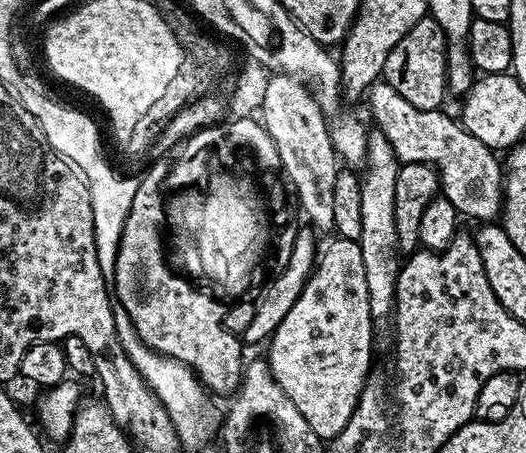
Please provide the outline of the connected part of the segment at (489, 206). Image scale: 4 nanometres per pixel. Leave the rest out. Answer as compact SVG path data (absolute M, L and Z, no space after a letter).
M384 81L373 83L368 89L370 99L370 115L374 118L373 126L388 137L388 145L396 153L399 164L403 163L427 163L438 173L441 194L458 211L459 216L477 221L494 221L499 218L502 210L502 180L504 178L504 163L496 154L493 147L484 145L472 133L465 131L461 122L450 115L445 115L445 110L429 111L428 109L416 109L416 105L408 105L392 85Z

